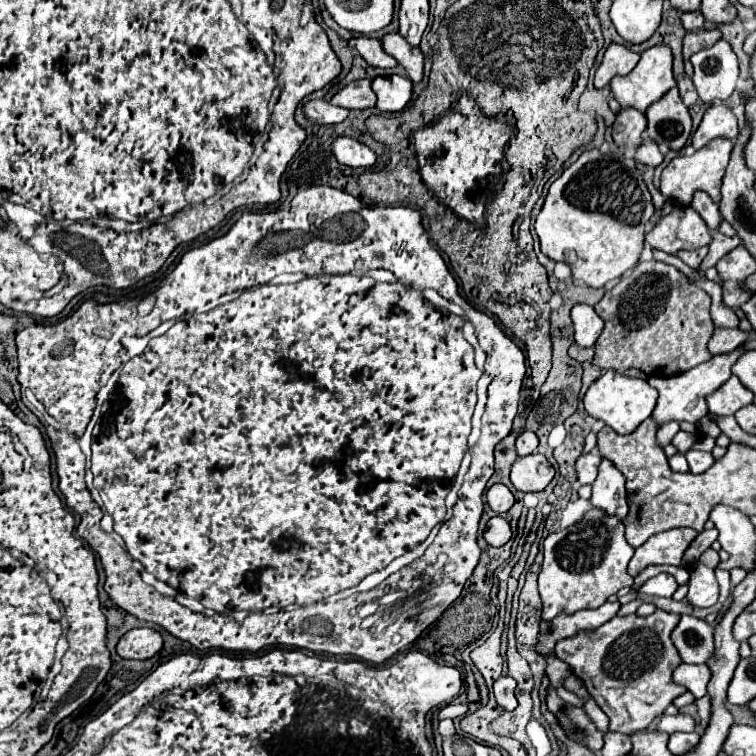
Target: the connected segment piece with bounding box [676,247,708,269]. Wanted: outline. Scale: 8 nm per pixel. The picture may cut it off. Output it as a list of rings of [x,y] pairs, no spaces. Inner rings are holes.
[[[700,247],[700,249],[694,249],[694,251],[678,251],[676,255],[678,255],[688,267],[698,269],[700,263],[702,263],[702,259],[706,257],[706,253],[708,253],[708,247]]]

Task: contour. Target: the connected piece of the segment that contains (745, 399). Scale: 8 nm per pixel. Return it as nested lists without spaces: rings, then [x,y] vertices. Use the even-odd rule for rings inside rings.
[[[732,375],[720,389],[708,397],[708,409],[714,415],[734,415],[744,405],[752,403],[752,391],[746,389],[736,375]]]

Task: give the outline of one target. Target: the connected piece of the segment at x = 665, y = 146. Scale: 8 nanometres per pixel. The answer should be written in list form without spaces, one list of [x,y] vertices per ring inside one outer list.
[[[670,89],[658,103],[646,109],[648,137],[660,145],[662,151],[680,151],[692,129],[688,107],[682,103],[678,89]]]

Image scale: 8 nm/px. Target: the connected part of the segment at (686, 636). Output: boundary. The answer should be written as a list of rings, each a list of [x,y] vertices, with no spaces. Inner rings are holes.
[[[682,614],[670,637],[684,663],[706,663],[714,651],[712,625],[692,615]]]

